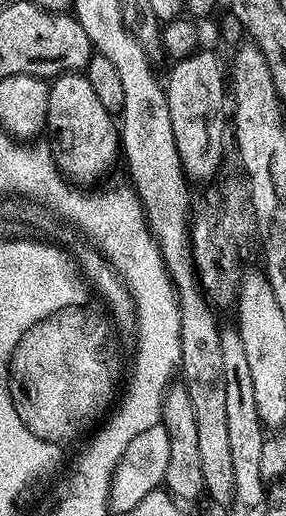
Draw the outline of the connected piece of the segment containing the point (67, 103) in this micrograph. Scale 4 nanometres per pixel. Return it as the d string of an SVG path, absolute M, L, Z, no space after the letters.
M67 73L57 76L50 89L50 104L46 114L48 135L54 138L52 150L54 164L61 164L64 173L75 184L90 183L98 179L114 162L120 159L119 128L112 121L111 112L96 101L92 85L82 73Z

